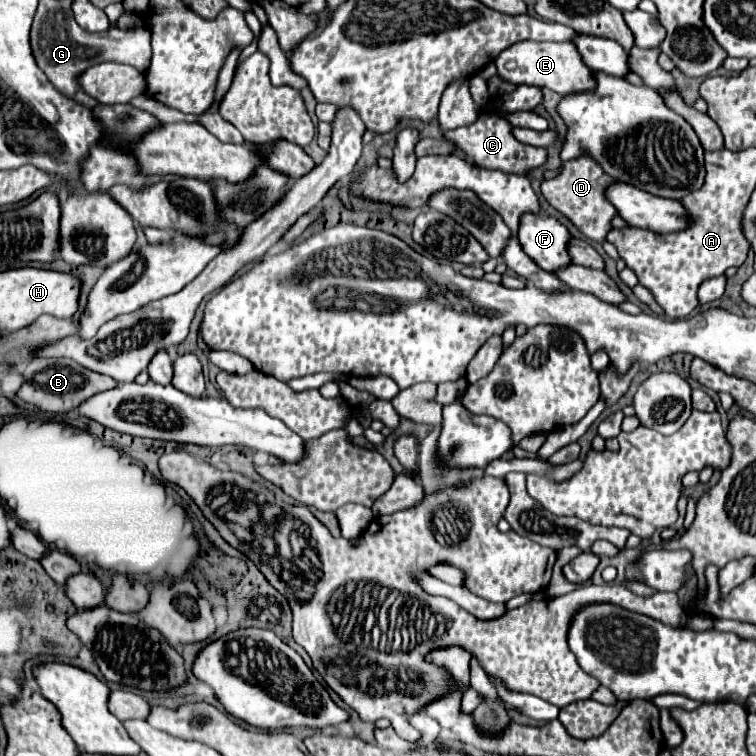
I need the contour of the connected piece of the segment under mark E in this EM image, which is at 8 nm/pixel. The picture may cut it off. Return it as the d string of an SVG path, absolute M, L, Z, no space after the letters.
M518 42L496 58L496 68L498 76L506 82L550 88L562 96L594 92L596 88L596 76L590 68L586 68L578 48L574 48L574 42Z

